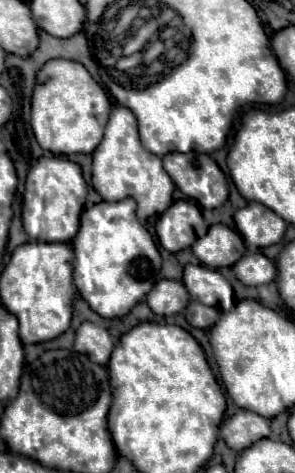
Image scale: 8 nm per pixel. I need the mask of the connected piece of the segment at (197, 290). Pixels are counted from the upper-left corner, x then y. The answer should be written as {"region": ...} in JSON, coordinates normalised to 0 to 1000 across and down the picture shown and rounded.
{"region":[[[634,558],[620,575],[620,600],[641,613],[641,626],[681,643],[736,647],[736,655],[783,655],[797,647],[790,609],[749,584],[749,575],[702,562]]]}

